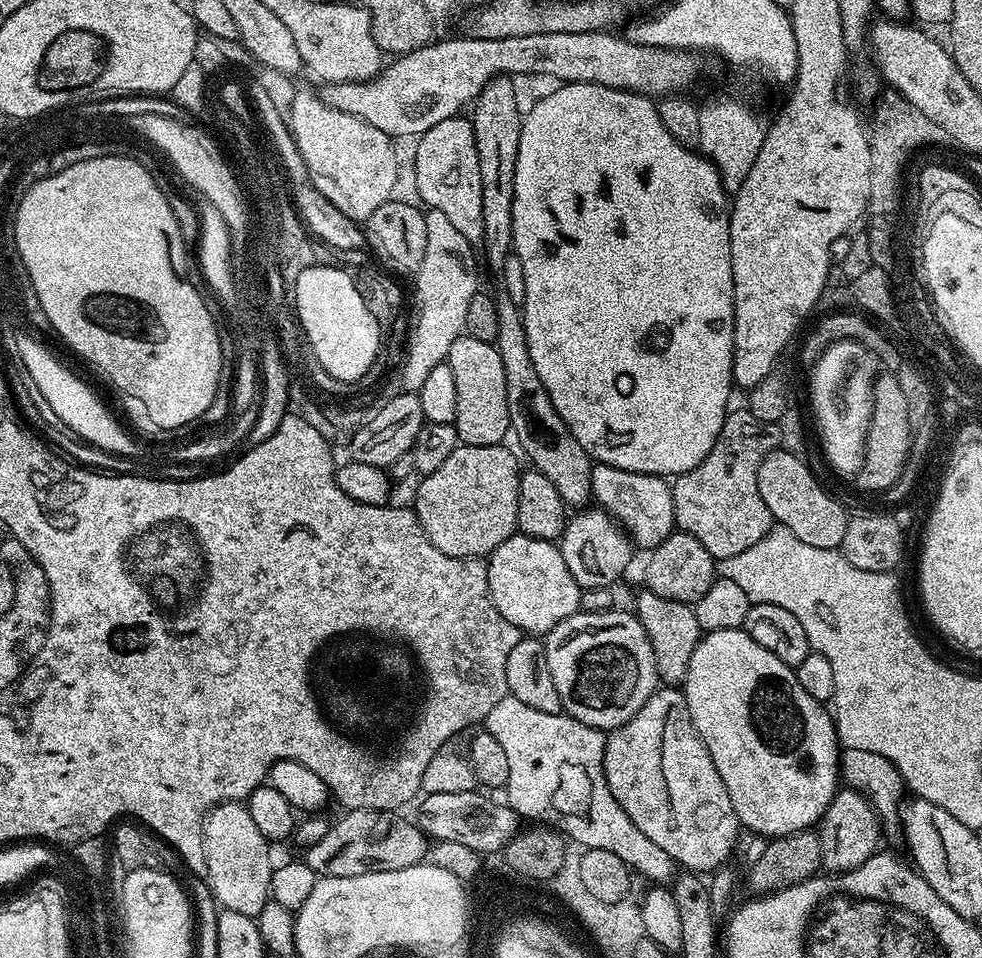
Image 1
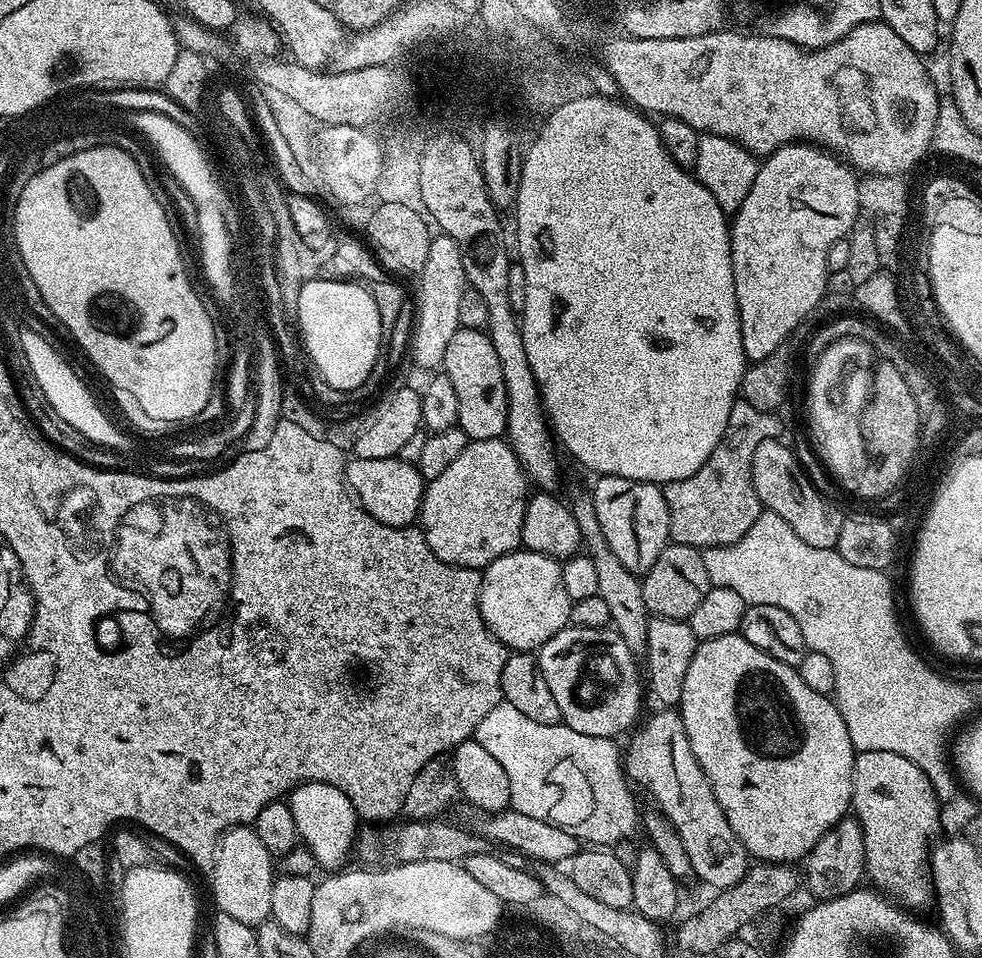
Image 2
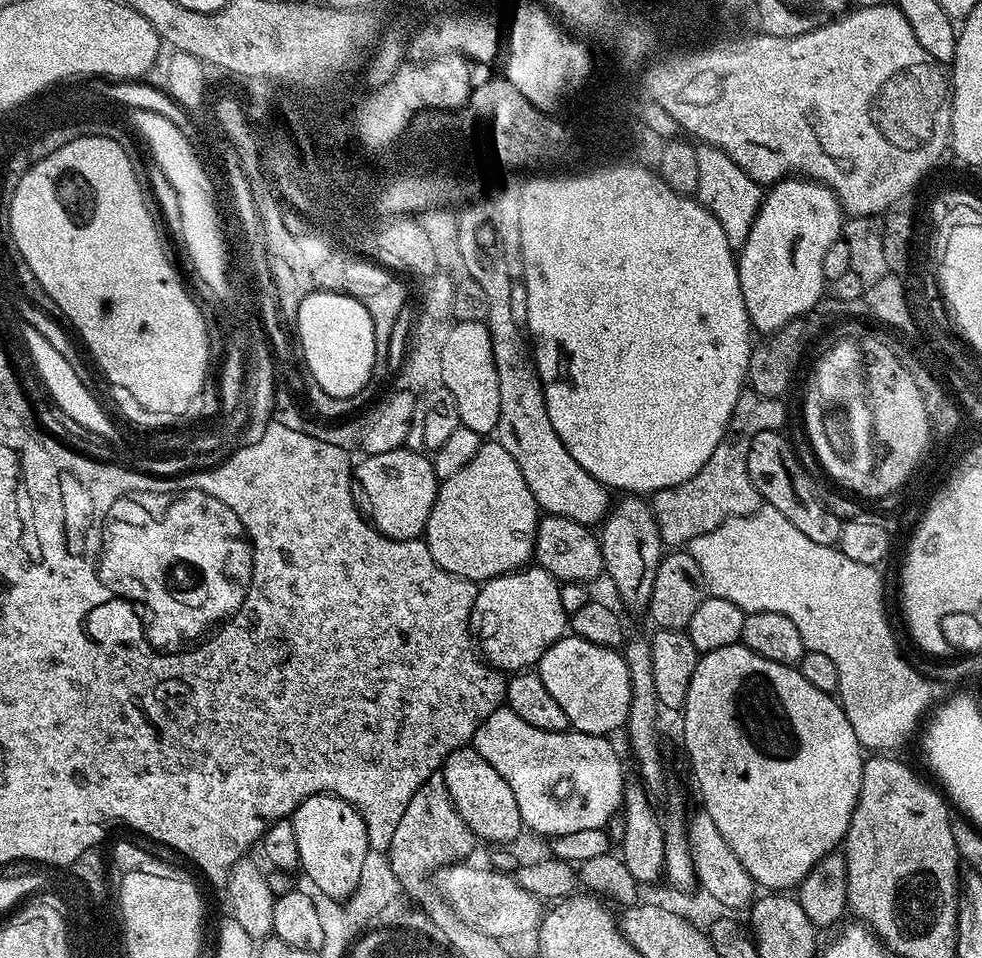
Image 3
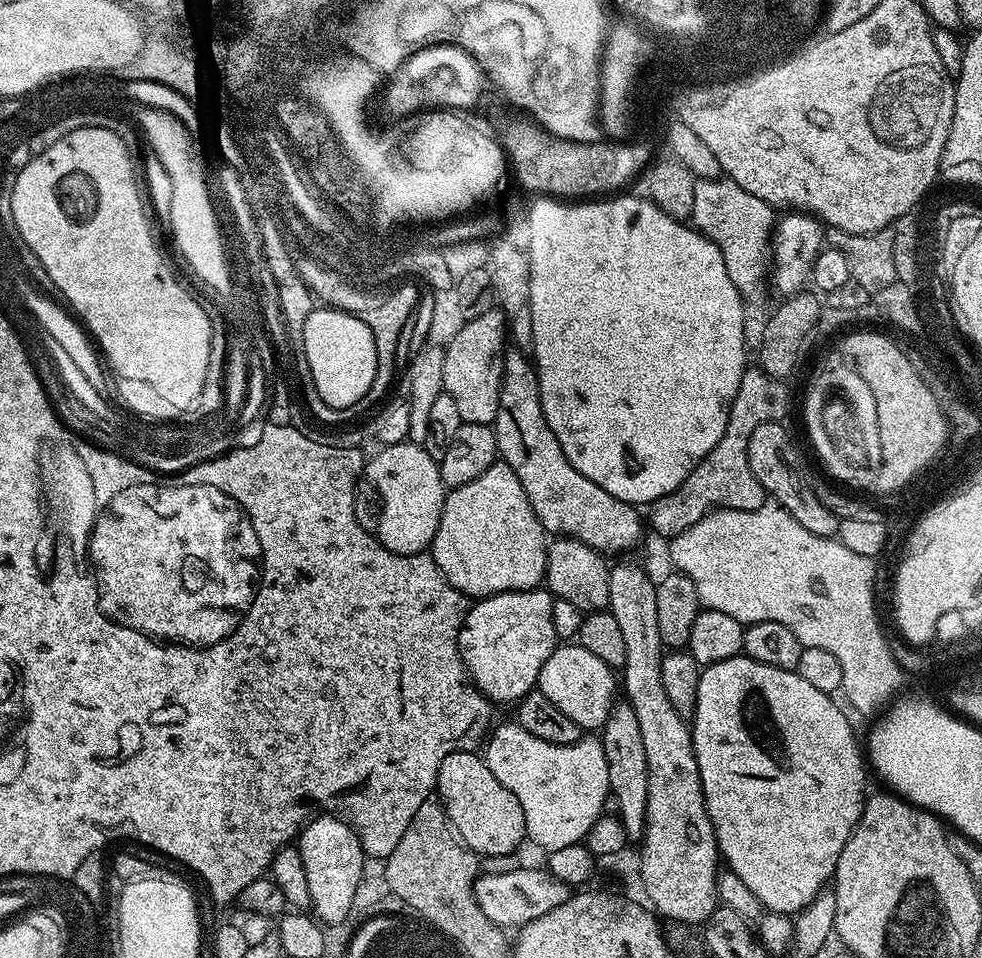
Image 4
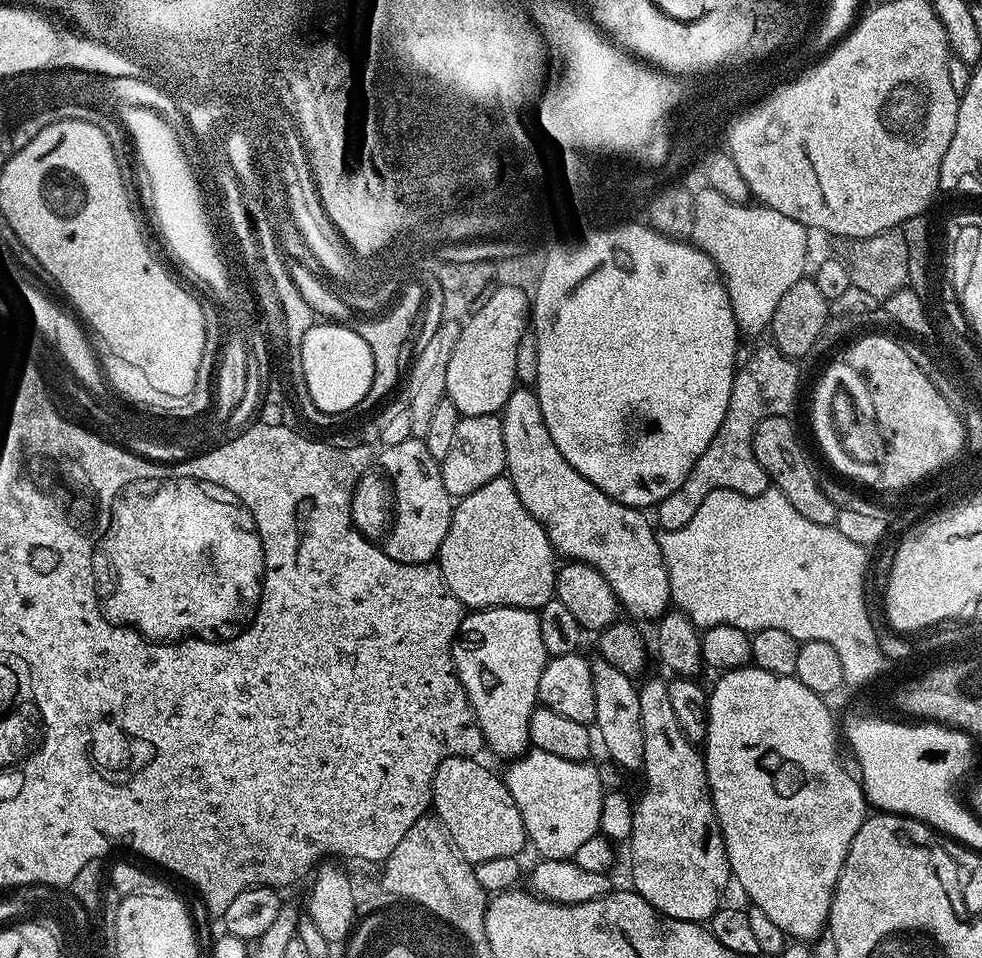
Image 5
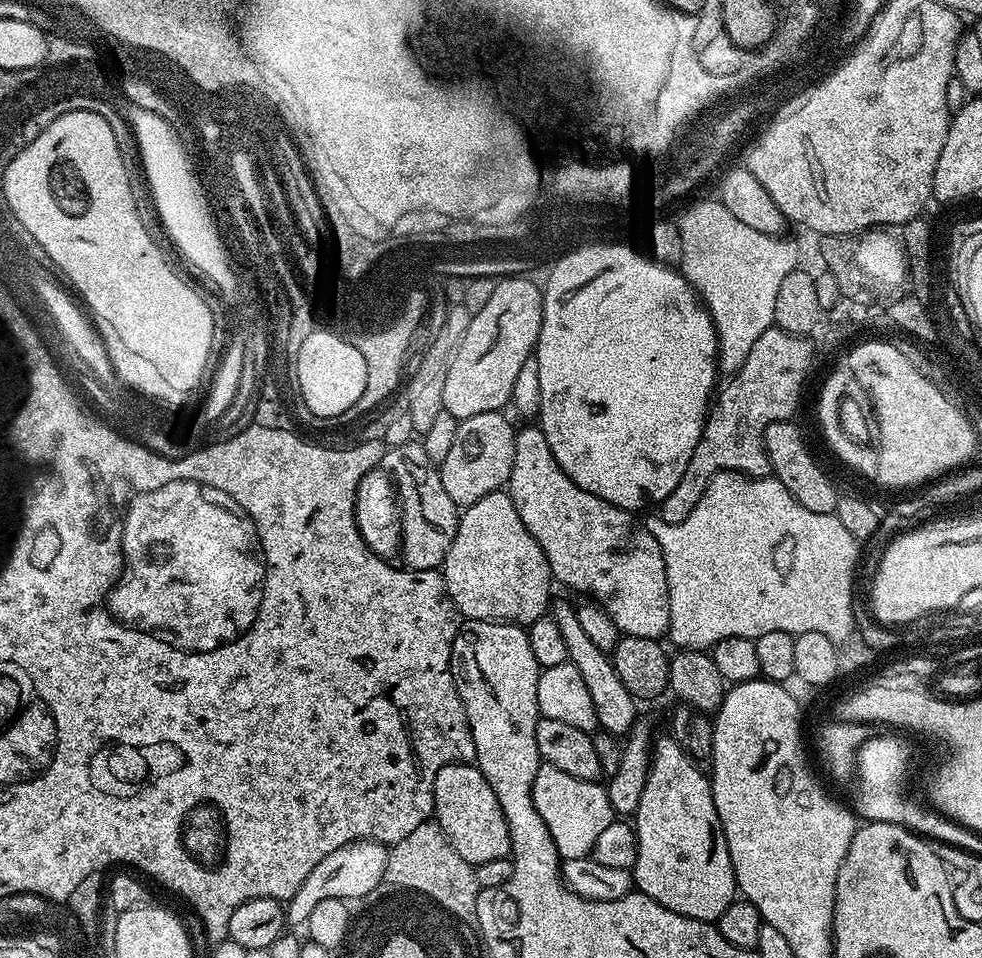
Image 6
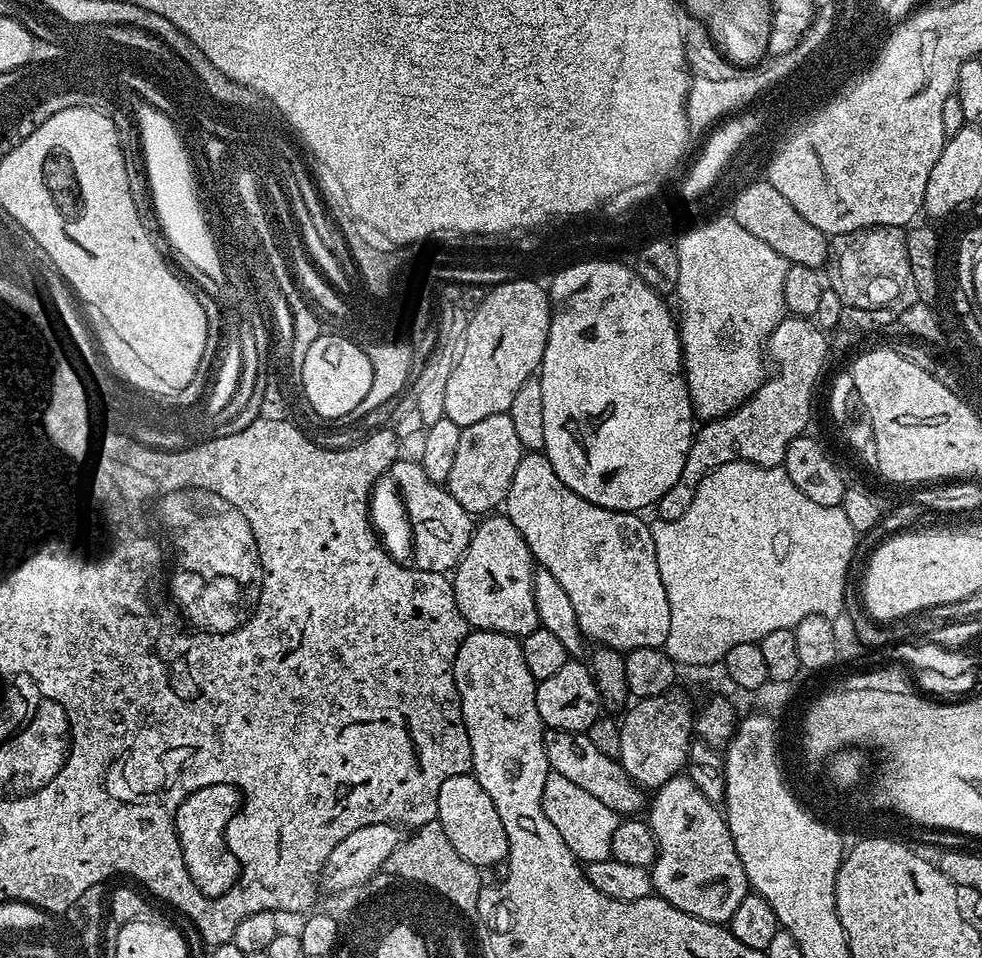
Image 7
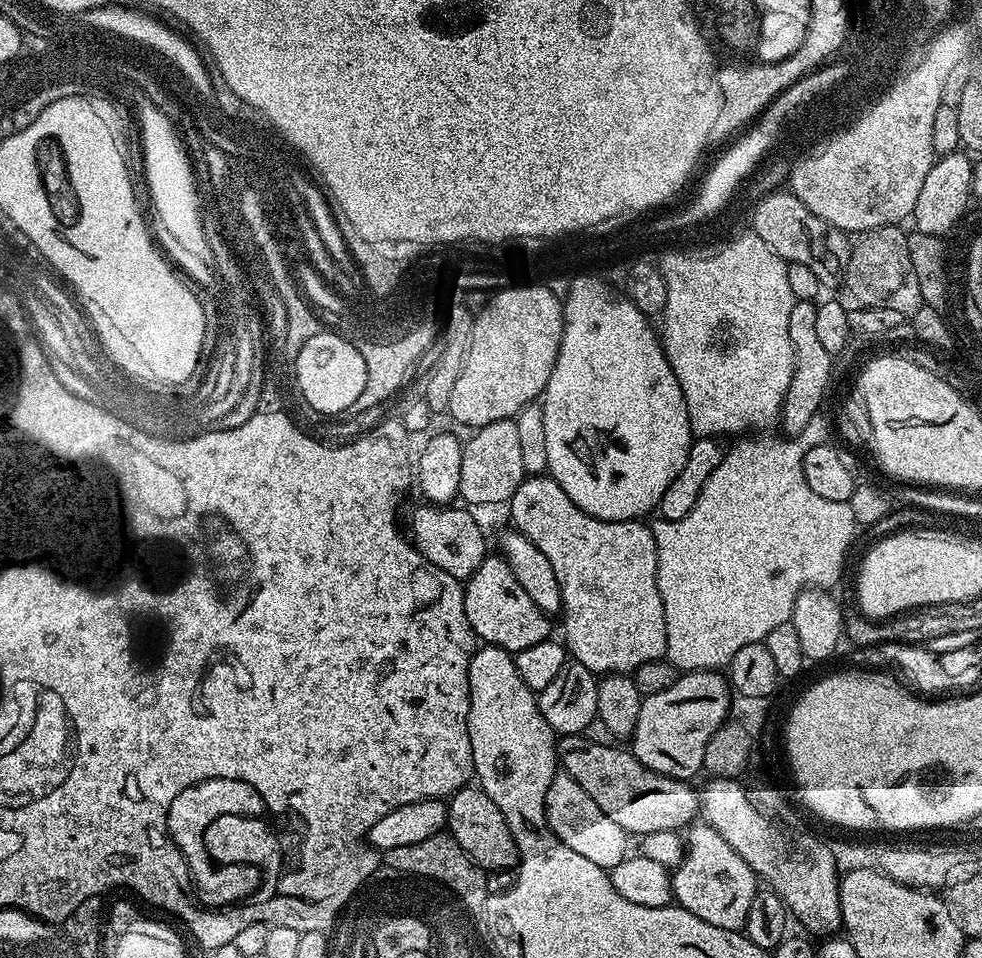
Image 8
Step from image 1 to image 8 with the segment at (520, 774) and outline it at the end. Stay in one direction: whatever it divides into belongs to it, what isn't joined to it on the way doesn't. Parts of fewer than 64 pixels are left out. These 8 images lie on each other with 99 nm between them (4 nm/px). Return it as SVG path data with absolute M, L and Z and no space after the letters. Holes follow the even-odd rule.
M557 771L550 782L544 809L550 830L554 830L554 834L558 834L558 838L570 846L570 850L583 854L589 862L610 870L629 855L629 833L624 832L618 822L606 818L606 814L598 810L598 802L594 802L594 798L590 798L590 794L586 794L586 790L582 790L582 786L578 786L578 782L574 782L574 778L570 778L567 772Z

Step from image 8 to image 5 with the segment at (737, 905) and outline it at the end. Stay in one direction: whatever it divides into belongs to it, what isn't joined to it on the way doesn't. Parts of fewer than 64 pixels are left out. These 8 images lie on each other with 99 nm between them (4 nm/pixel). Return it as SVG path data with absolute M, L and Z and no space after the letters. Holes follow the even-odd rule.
M650 676L639 685L638 694L644 727L644 793L632 809L633 886L663 916L708 922L722 906L728 880L730 884L724 835L712 805L701 749L686 738L674 718L668 680Z

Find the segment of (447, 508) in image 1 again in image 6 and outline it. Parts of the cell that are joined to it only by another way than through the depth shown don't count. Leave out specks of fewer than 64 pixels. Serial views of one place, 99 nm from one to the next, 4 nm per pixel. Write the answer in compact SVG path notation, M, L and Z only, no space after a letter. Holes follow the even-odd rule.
M504 490L495 492L494 494L486 494L486 498L478 498L478 502L467 505L467 507L460 512L460 521L456 527L454 542L450 546L450 550L446 554L442 565L442 575L444 577L444 585L448 591L448 596L452 599L452 605L465 621L499 620L502 624L527 626L535 622L538 618L542 618L546 615L550 608L550 601L553 599L551 596L554 577L550 566L546 562L546 554L542 550L542 546L538 546L538 542L530 534L530 530L526 530L526 525L522 522L522 518L518 518L518 510L514 510L514 502L508 496L507 491Z

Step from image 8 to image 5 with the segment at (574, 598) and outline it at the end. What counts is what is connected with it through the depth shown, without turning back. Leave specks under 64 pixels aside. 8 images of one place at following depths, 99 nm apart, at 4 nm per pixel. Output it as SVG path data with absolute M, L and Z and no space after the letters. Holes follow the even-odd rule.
M528 386L513 388L510 398L504 403L502 415L502 439L506 442L506 475L511 480L514 490L518 490L518 498L522 498L522 506L530 510L530 514L546 530L552 547L556 549L557 557L565 561L581 560L583 564L594 566L610 582L616 600L621 609L633 621L659 621L665 612L669 611L672 591L670 578L662 558L660 541L653 521L648 520L643 511L631 508L610 494L602 494L598 486L586 482L562 454L558 454L558 446L554 446L554 438L550 438L550 430L546 430L546 422L542 418L542 406L538 402L535 391Z

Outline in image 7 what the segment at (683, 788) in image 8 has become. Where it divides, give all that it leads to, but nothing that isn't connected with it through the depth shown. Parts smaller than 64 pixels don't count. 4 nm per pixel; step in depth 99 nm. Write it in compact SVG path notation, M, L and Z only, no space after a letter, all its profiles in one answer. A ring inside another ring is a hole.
M556 732L553 737L546 744L546 758L551 771L562 774L562 778L574 782L574 786L586 790L586 794L598 798L598 802L610 806L610 810L618 814L636 814L640 807L640 811L645 807L645 793L628 777L619 759L602 754L587 732Z

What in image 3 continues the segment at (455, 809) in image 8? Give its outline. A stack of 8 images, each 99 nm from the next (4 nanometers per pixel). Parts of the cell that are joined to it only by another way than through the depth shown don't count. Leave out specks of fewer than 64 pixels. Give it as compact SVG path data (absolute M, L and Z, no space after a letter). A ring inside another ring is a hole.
M471 746L454 750L447 756L442 765L442 775L453 806L458 814L462 814L462 822L466 822L477 841L489 840L492 846L511 845L511 840L522 832L524 823L522 814L518 814L514 790L510 790L506 778L502 778L502 774L498 774L498 770L494 770L494 766L490 766L490 762L486 762L486 758Z

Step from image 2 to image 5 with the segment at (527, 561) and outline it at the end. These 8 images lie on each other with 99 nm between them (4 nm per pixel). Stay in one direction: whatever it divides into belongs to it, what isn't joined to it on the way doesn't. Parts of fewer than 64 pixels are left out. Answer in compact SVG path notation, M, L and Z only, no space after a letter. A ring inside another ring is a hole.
M481 608L472 610L461 619L460 630L452 641L452 663L458 679L468 695L485 745L496 756L519 758L529 751L528 727L538 707L538 682L550 657L542 646L539 611L530 608Z

